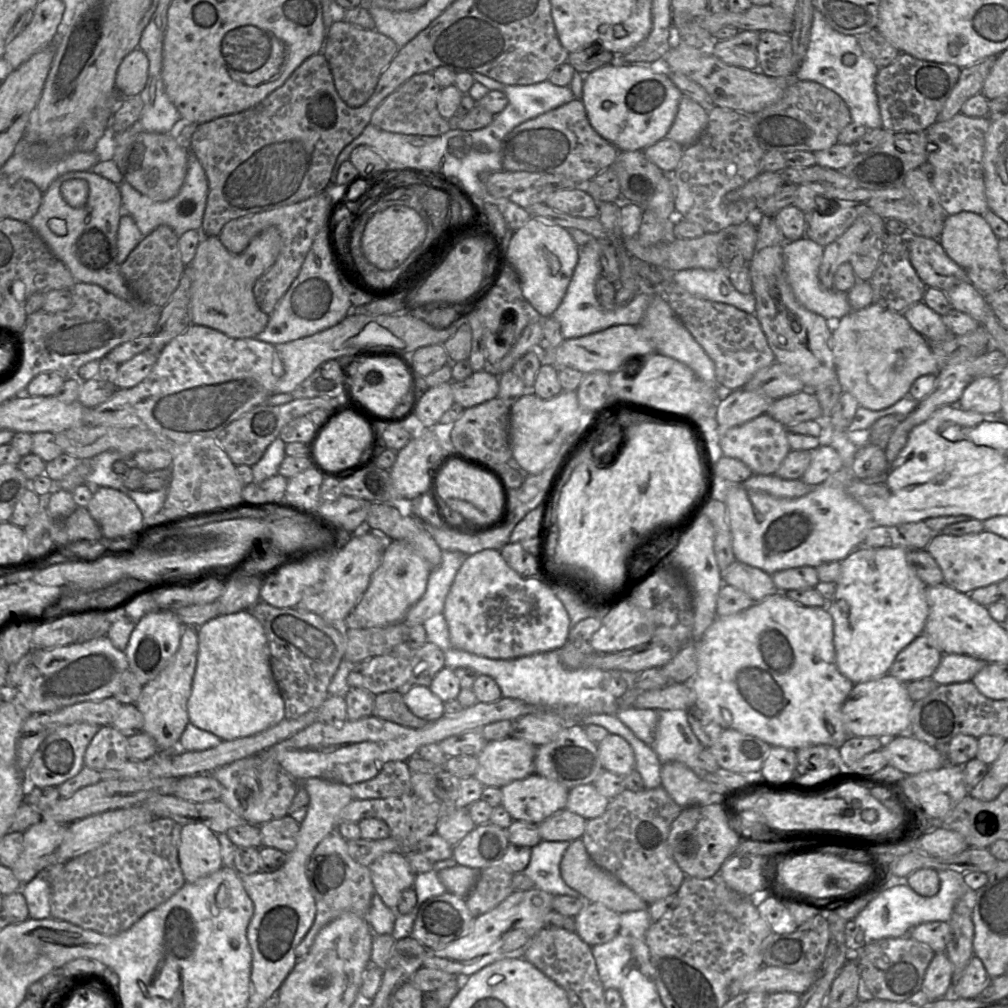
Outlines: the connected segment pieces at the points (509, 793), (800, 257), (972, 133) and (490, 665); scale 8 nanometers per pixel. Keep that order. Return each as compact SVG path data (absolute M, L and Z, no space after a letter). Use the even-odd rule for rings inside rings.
M532 773L508 783L501 791L501 805L513 820L539 824L565 809L569 788L540 774Z
M802 237L795 241L786 241L784 246L785 272L789 285L797 301L807 310L821 315L825 319L841 319L852 311L847 292L825 289L821 286L818 272L822 261L824 247L813 240Z
M961 113L947 121L935 121L926 130L929 141L927 162L934 169L931 183L947 215L962 211L984 214L989 208L985 195L985 136L992 117L969 117Z
M436 614L423 623L427 642L436 644L444 653L445 667L455 670L468 667L479 675L487 675L496 681L502 697L521 700L538 709L556 709L574 705L583 715L614 714L623 704L608 692L608 680L620 677L617 670L585 670L566 668L560 662L562 648L513 659L492 659L454 648L450 643L449 628L443 615Z

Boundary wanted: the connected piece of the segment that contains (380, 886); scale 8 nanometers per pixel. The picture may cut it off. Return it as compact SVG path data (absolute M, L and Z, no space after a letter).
M388 852L369 866L371 879L384 904L396 912L404 890L413 887L416 873L402 853Z

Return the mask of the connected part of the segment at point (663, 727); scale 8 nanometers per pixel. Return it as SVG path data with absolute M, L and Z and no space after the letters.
M686 710L660 711L655 740L650 746L661 764L673 761L683 763L701 779L708 773L699 760L704 747L688 723Z

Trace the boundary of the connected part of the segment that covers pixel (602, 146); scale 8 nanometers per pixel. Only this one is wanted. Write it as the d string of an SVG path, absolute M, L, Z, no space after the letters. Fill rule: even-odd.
M581 100L572 101L541 114L515 127L501 143L502 168L508 172L549 173L562 175L574 180L580 186L614 163L619 150L609 141L602 138L590 125L585 107Z

